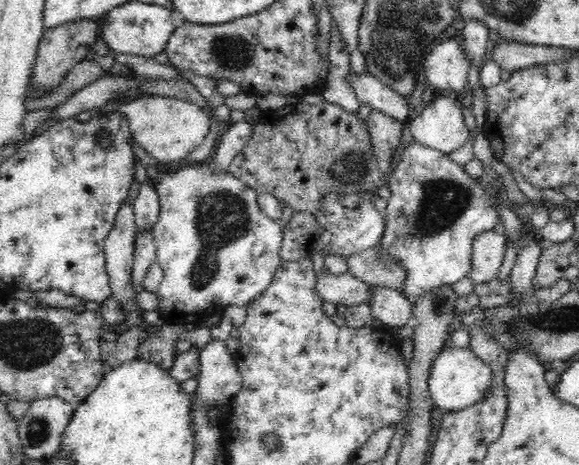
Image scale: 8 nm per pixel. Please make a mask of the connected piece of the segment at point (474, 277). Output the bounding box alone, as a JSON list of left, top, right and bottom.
[468,231,507,285]

